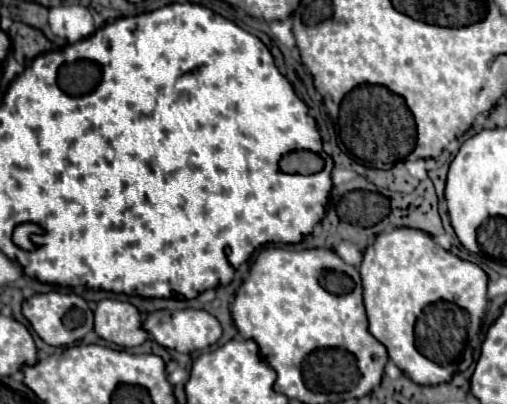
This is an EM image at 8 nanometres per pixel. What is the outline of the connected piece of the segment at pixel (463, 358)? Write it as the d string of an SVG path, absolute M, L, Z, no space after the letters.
M395 228L391 232L379 234L375 242L367 246L359 274L369 318L369 332L387 348L389 358L415 384L449 382L455 370L467 370L475 362L477 350L481 346L479 328L489 302L487 274L477 264L461 260L455 254L443 250L421 230Z

